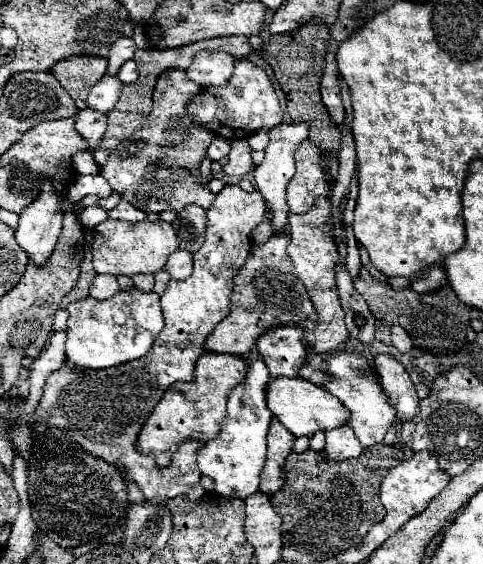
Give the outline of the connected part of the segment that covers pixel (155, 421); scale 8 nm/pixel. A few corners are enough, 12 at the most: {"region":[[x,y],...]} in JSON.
{"region":[[204,351],[192,383],[174,383],[138,449],[166,467],[184,441],[206,443],[246,379],[244,357]]}

